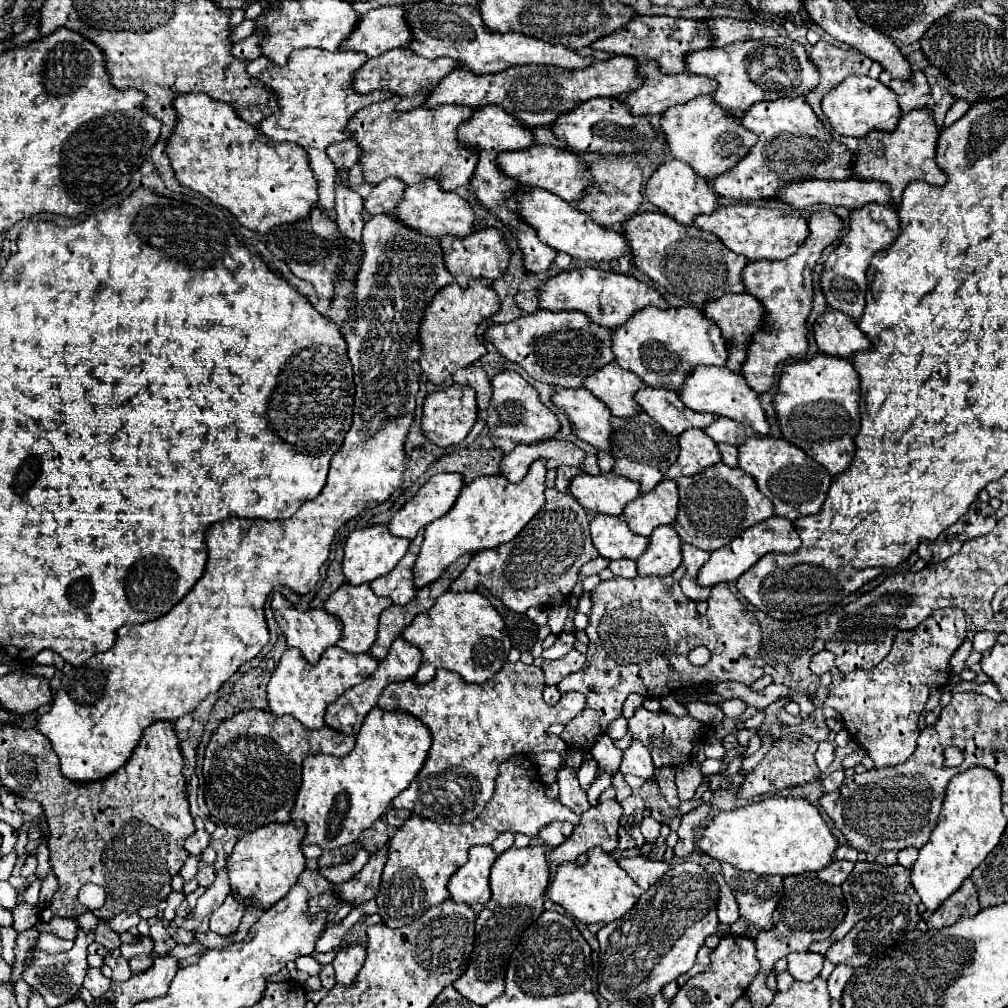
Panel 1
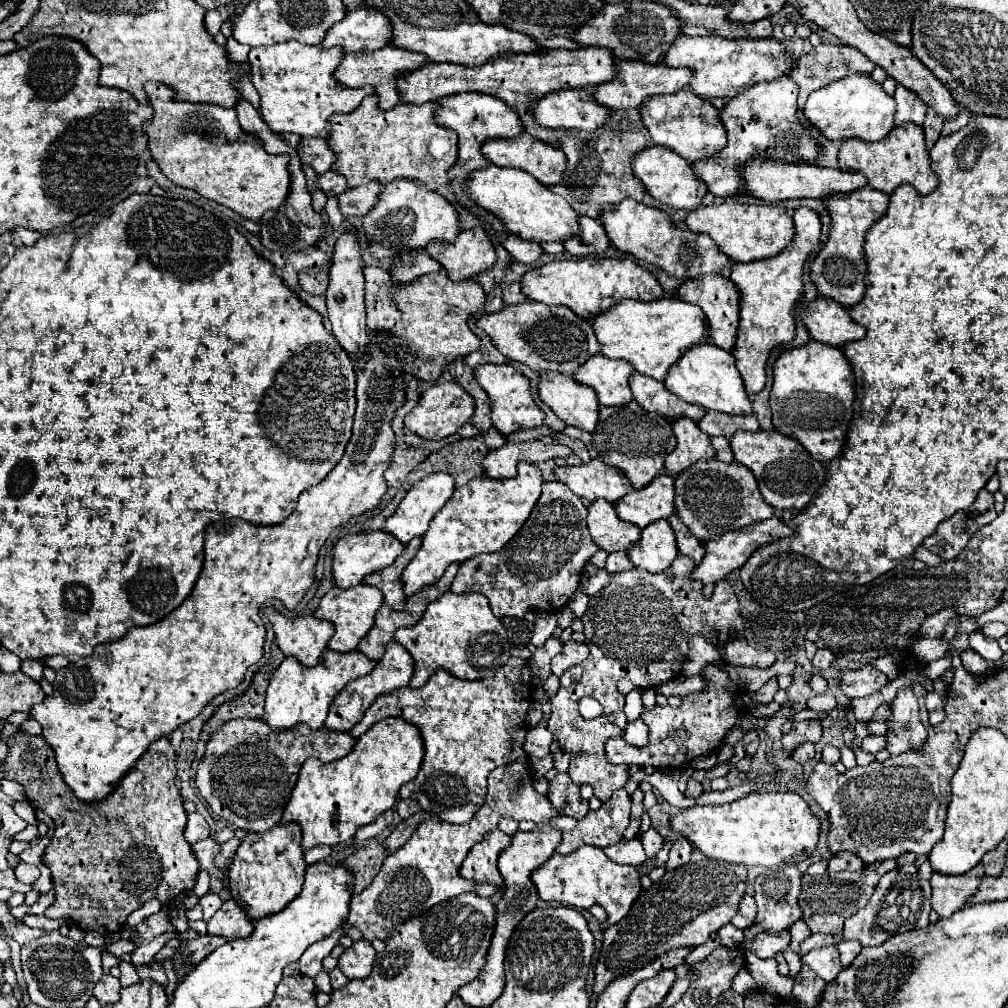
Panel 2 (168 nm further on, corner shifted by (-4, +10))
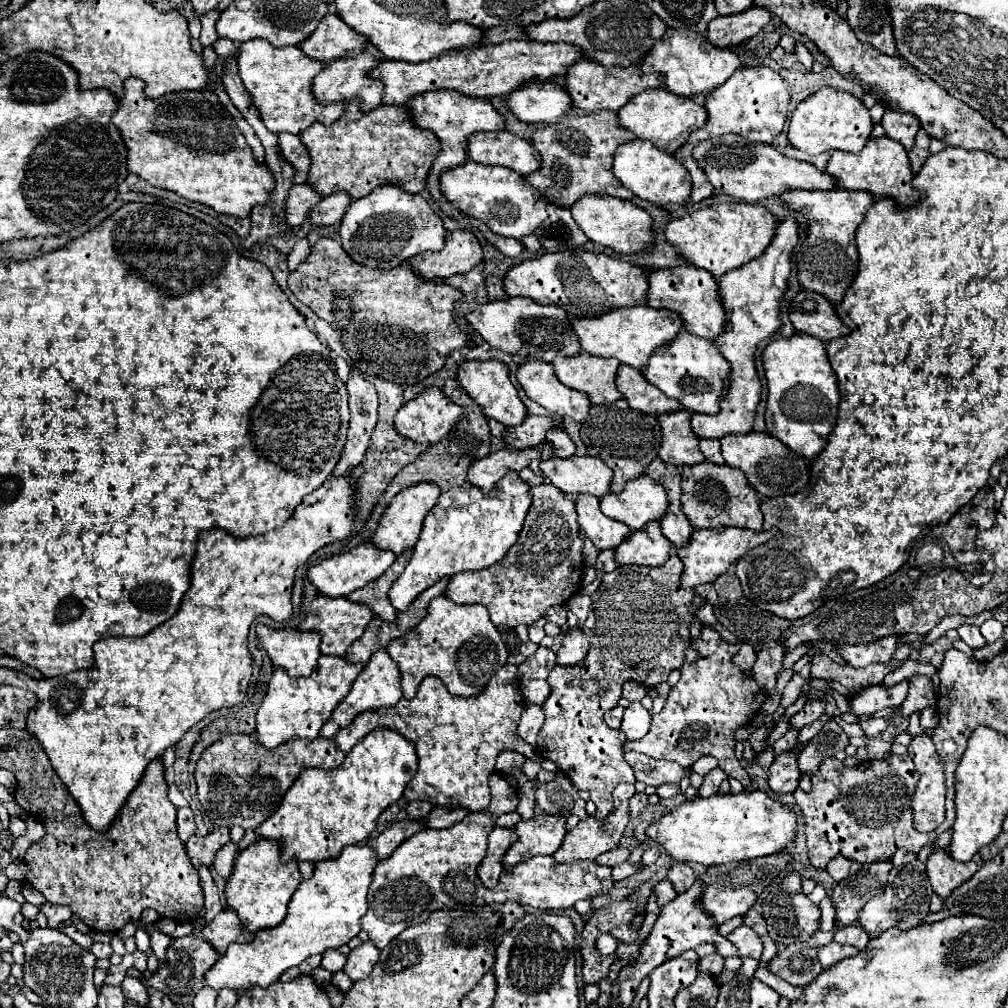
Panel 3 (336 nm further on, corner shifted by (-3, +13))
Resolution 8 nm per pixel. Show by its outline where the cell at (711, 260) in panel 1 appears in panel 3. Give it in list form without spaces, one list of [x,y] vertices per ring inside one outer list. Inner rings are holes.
[[[587,194],[577,200],[577,204],[571,208],[571,214],[591,242],[609,246],[619,254],[635,254],[635,252],[649,248],[655,242],[651,214],[645,208],[641,208],[633,202],[627,202],[627,200],[613,198],[613,196]]]

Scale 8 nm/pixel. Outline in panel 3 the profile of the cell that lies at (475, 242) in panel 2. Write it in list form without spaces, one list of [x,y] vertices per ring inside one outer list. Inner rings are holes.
[[[471,230],[447,232],[445,248],[409,258],[409,264],[425,278],[449,278],[475,268],[483,260],[483,248]]]

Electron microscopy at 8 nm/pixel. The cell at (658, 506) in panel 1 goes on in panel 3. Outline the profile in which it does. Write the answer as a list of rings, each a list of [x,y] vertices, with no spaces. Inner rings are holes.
[[[647,474],[627,482],[621,494],[607,494],[601,498],[601,512],[617,522],[627,524],[631,530],[639,530],[651,520],[661,520],[663,512],[667,512],[667,506],[669,506],[669,498],[665,488],[657,480],[649,478]]]

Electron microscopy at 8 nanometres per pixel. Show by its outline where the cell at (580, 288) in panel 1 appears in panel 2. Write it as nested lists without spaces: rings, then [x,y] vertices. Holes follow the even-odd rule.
[[[592,259],[550,261],[538,269],[524,273],[522,291],[532,301],[542,301],[546,305],[564,305],[582,319],[594,319],[596,315],[608,311],[624,299],[656,301],[664,295],[654,275],[630,259],[600,259],[594,263]]]

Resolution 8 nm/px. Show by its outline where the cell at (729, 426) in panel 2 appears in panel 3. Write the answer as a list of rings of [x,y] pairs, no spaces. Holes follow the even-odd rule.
[[[787,218],[783,222],[779,222],[775,240],[771,242],[771,246],[767,248],[767,252],[763,252],[763,256],[759,256],[759,260],[751,260],[749,264],[743,264],[727,274],[723,274],[719,278],[719,292],[725,304],[725,332],[715,338],[713,342],[717,344],[719,352],[731,362],[731,376],[729,376],[729,392],[721,404],[721,412],[711,416],[711,414],[693,414],[691,416],[691,428],[699,438],[723,438],[727,434],[745,434],[753,430],[753,422],[755,422],[755,408],[761,400],[761,382],[757,376],[757,368],[755,368],[755,352],[757,352],[757,344],[769,336],[773,336],[779,328],[781,328],[781,300],[787,292],[787,280],[791,274],[791,254],[795,244],[799,242],[799,222],[795,222],[793,218]]]

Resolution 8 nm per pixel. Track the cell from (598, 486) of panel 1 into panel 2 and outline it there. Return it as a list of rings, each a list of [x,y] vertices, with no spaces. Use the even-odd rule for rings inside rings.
[[[600,457],[580,467],[556,467],[554,473],[560,483],[586,501],[606,499],[608,503],[616,503],[632,489],[628,479],[620,471],[606,467]]]

